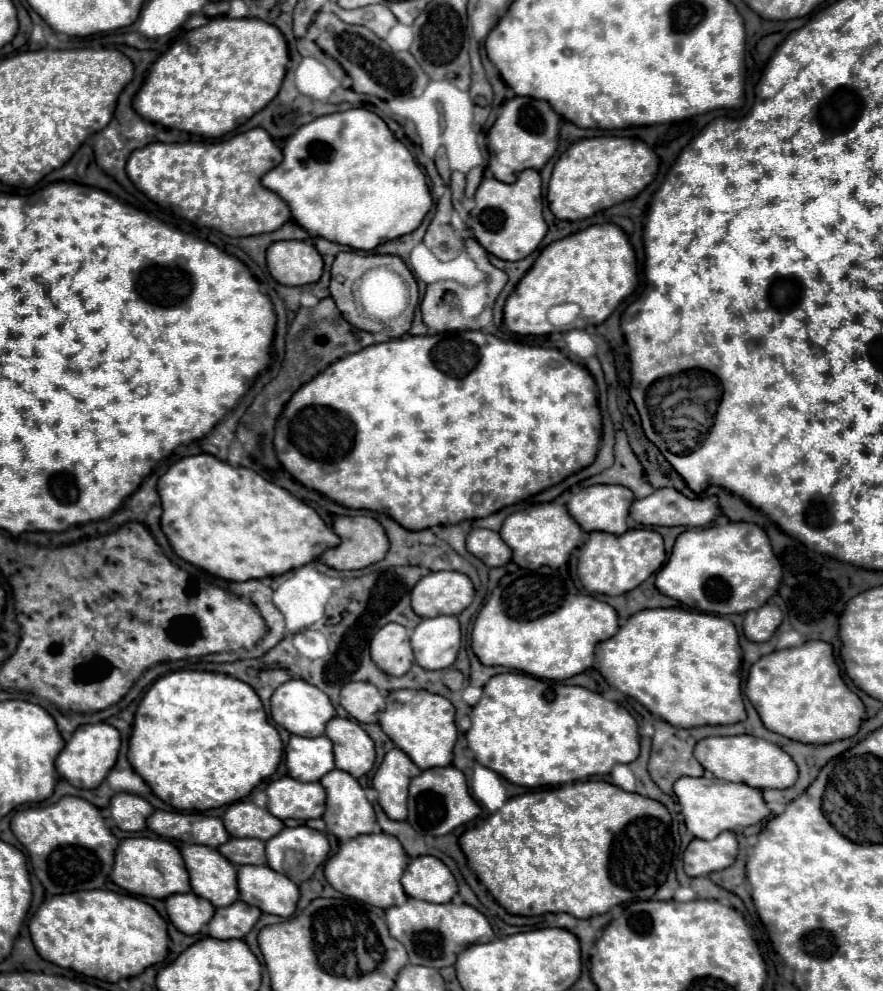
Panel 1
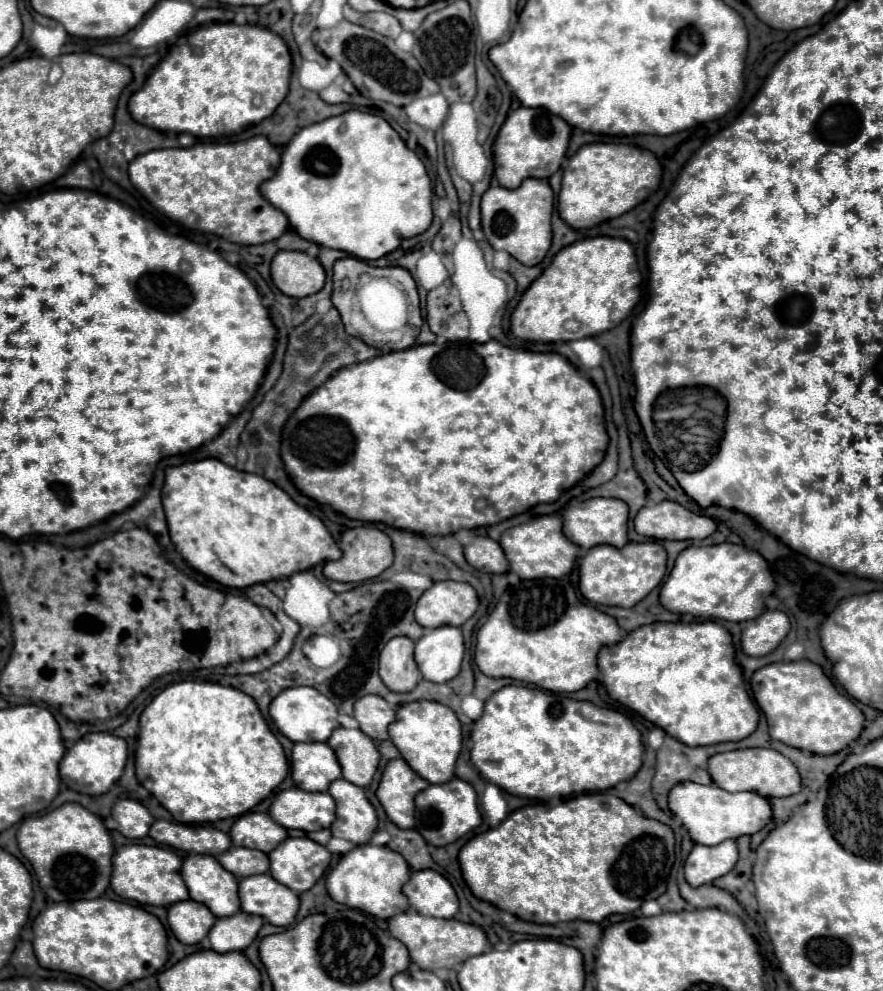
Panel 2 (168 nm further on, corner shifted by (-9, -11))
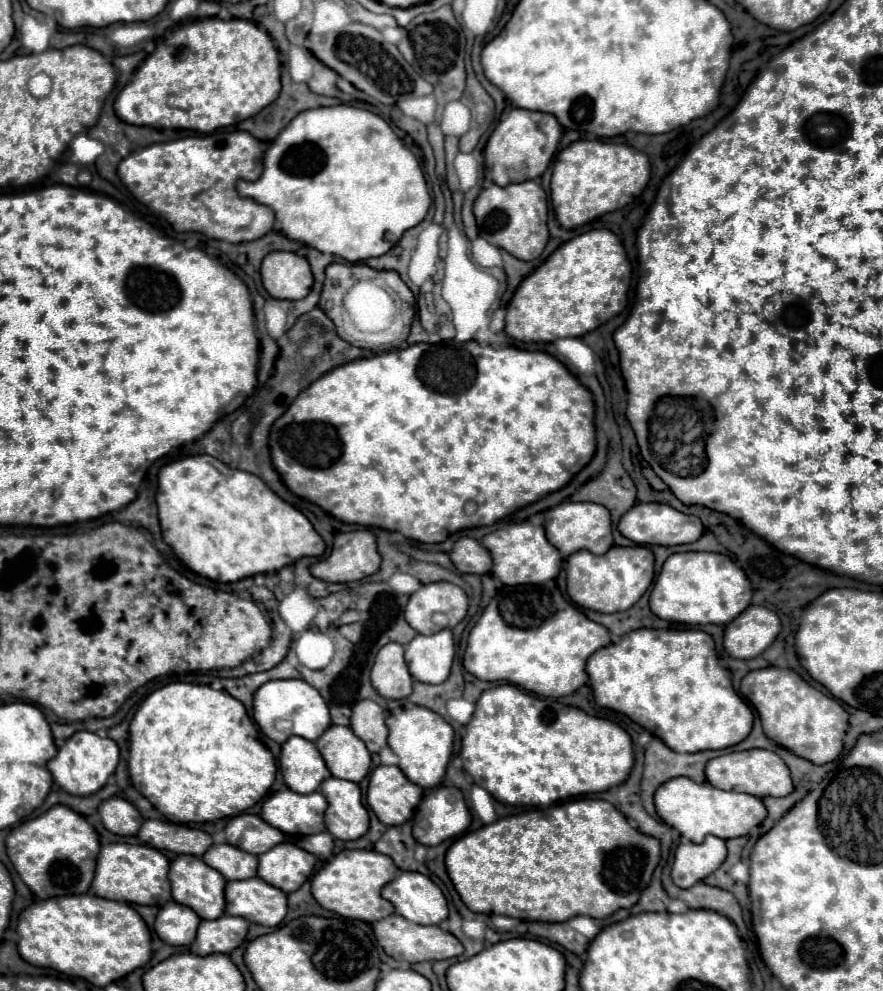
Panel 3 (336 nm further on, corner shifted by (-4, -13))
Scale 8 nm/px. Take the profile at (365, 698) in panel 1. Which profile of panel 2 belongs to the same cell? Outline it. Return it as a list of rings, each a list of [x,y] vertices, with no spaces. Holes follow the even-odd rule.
[[[365,695],[355,701],[353,717],[359,721],[359,729],[371,739],[389,739],[389,725],[395,721],[395,711],[379,695]]]

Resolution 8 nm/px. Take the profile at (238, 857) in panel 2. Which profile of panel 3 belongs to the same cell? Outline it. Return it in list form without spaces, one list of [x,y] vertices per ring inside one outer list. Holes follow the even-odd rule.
[[[228,843],[212,845],[202,855],[202,861],[212,869],[220,871],[228,881],[256,877],[258,869],[258,857],[252,857],[252,853],[244,853],[242,849],[236,849]]]

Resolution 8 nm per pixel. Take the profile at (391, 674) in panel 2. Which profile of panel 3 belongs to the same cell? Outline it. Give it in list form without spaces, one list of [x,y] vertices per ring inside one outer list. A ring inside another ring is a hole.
[[[396,643],[384,645],[372,667],[372,687],[384,699],[404,699],[412,693],[412,675],[404,661],[404,647]]]

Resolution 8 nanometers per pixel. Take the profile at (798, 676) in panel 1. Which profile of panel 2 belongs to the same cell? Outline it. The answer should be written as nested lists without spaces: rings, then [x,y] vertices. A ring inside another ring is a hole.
[[[809,659],[765,665],[763,669],[755,671],[751,691],[767,717],[769,735],[795,749],[817,755],[833,755],[845,749],[851,741],[857,741],[863,731],[865,715],[861,709],[835,689],[821,665]]]

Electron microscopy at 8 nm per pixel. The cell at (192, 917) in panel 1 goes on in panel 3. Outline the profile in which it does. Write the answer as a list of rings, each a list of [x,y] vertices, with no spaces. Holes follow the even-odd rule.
[[[180,903],[164,905],[154,921],[154,931],[168,945],[190,945],[196,939],[200,917]]]

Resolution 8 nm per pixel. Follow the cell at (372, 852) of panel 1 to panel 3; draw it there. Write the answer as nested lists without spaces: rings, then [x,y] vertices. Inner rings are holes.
[[[344,849],[334,855],[312,879],[312,895],[320,903],[320,907],[338,913],[346,919],[358,919],[366,923],[374,923],[394,913],[390,901],[380,897],[380,889],[392,881],[396,875],[396,865],[392,865],[390,857],[384,857],[376,851],[364,849]]]

